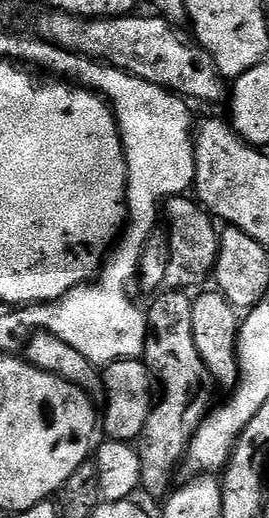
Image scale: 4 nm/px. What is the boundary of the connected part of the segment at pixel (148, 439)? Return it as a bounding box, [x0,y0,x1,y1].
[137,291,209,498]

